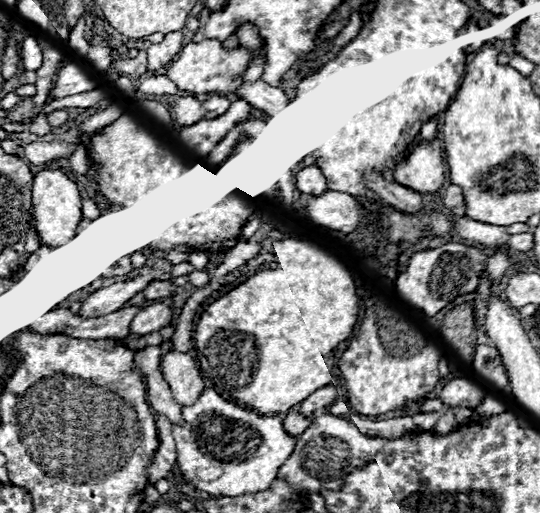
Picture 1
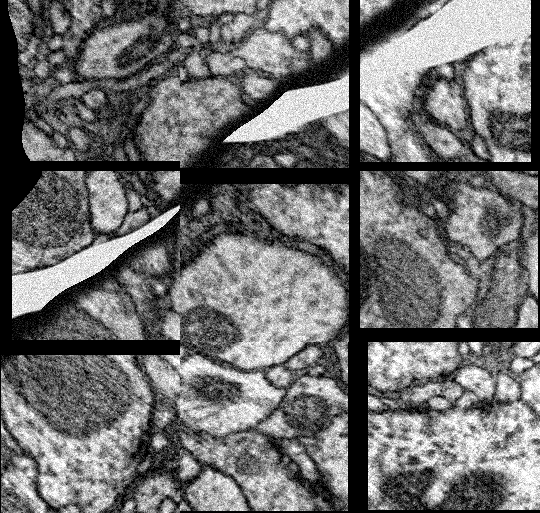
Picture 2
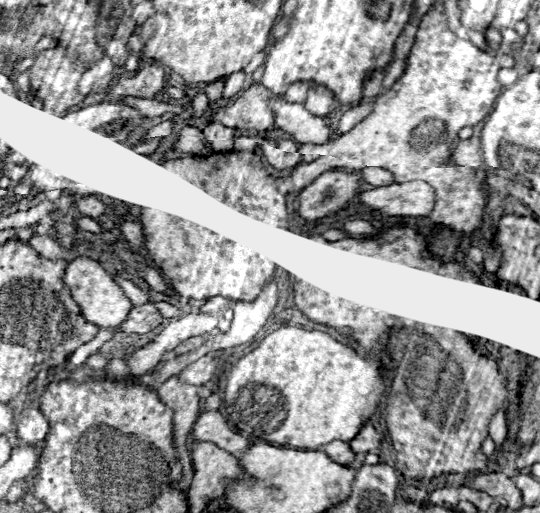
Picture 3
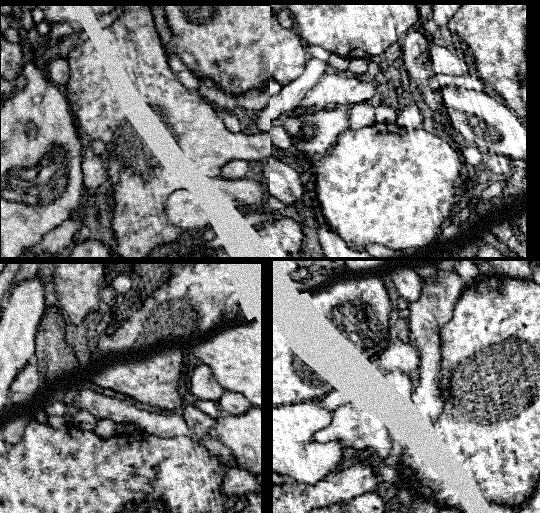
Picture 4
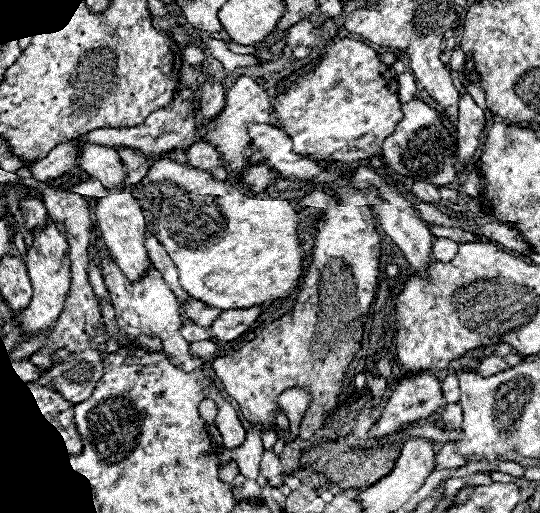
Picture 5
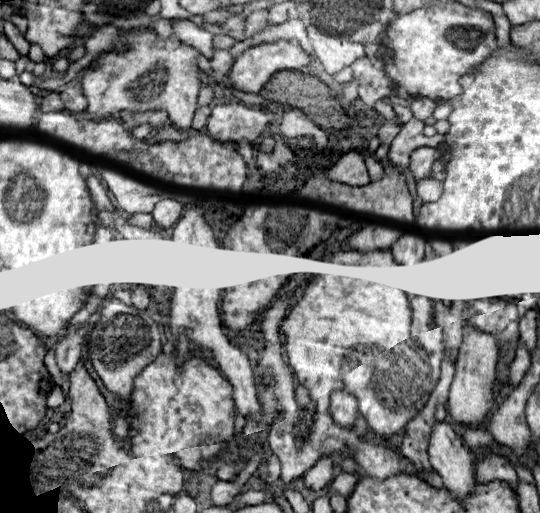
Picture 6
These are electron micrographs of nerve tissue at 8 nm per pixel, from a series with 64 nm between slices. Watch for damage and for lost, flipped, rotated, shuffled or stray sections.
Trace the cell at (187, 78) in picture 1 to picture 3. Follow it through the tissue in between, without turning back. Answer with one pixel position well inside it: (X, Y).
(252, 109)

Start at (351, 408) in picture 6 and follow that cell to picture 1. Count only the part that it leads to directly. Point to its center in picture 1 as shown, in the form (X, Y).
(155, 317)

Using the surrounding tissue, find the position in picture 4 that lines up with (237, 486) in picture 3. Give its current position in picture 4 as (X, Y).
(343, 439)

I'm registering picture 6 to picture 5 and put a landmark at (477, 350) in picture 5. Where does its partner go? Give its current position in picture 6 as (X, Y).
(163, 143)

